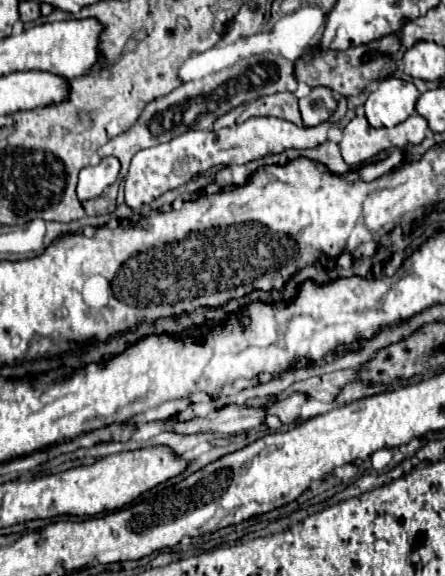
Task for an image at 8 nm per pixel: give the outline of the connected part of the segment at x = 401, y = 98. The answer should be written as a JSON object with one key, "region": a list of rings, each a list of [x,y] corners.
{"region":[[[398,77],[382,79],[366,99],[366,119],[372,127],[394,127],[414,115],[420,91]]]}

